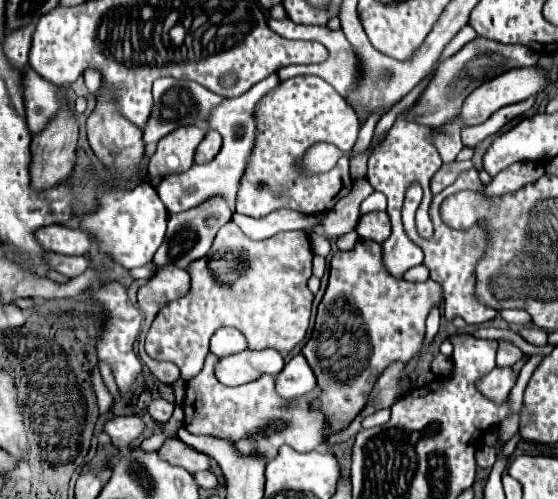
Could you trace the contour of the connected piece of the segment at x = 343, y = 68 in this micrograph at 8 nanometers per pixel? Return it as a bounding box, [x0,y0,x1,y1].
[268,18,358,96]

